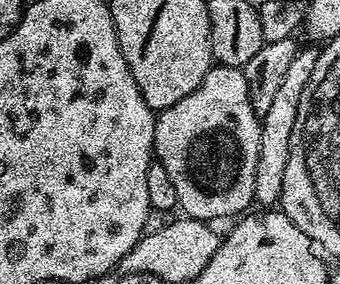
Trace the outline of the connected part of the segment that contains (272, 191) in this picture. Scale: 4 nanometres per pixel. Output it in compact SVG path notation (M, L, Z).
M300 48L296 52L293 63L289 63L289 71L277 90L277 96L273 98L273 104L269 111L261 114L261 155L257 159L257 183L255 184L255 201L263 204L263 207L275 207L279 205L281 195L281 183L285 183L285 167L289 163L289 145L293 139L293 123L297 123L297 107L301 107L301 95L305 95L305 87L309 87L309 79L313 75L313 67L319 58L319 49Z

